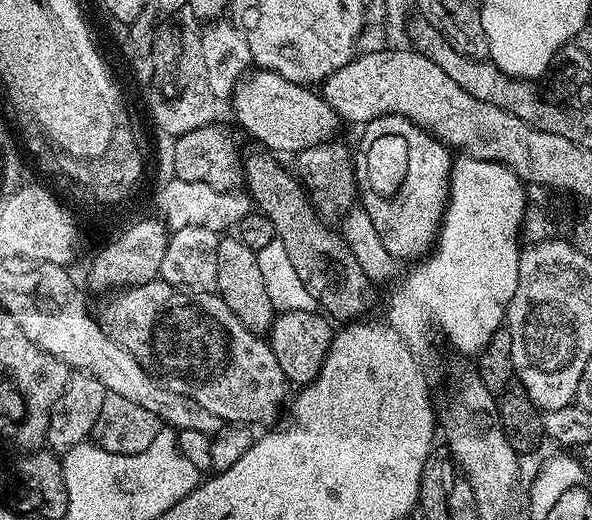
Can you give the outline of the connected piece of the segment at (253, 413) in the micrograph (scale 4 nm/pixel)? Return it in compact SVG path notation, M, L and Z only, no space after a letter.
M158 280L126 286L124 290L110 293L106 298L109 299L102 304L101 311L95 314L105 335L131 352L141 367L168 390L195 400L199 408L207 408L207 412L225 424L256 424L269 428L282 417L286 405L285 393L291 386L283 368L279 368L279 360L275 360L275 352L262 335L253 334L239 324L235 312L223 304L220 294L207 290L183 290Z

